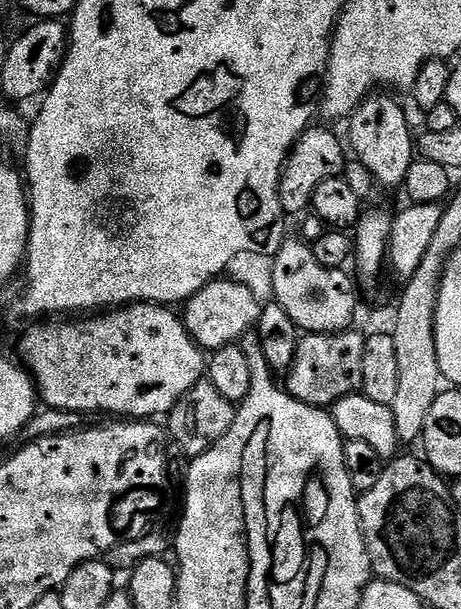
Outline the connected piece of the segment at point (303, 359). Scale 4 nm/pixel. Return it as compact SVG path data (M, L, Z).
M356 331L301 335L296 357L286 373L286 390L295 400L328 410L342 398L360 392L366 336Z

